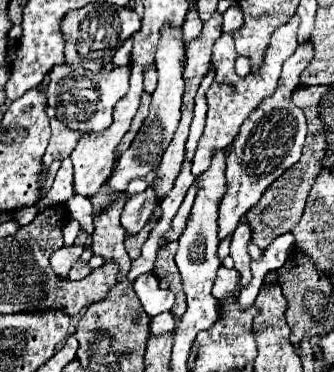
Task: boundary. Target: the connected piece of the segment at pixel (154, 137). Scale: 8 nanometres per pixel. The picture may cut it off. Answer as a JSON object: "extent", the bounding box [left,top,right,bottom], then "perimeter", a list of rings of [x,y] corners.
{"extent":[106,29,184,195],"perimeter":[[[164,29],[162,33],[162,41],[158,45],[156,51],[156,69],[158,69],[158,85],[156,91],[152,93],[152,103],[150,103],[150,113],[142,125],[142,129],[138,131],[136,139],[132,141],[132,145],[126,149],[126,153],[122,153],[114,165],[114,171],[110,175],[110,179],[106,181],[108,189],[112,195],[122,193],[128,183],[132,179],[140,179],[150,175],[158,161],[162,159],[162,153],[166,151],[166,147],[172,141],[172,135],[178,127],[180,121],[180,99],[184,93],[184,81],[182,81],[182,59],[184,59],[184,51],[182,51],[182,31],[172,31],[172,29]]]}

